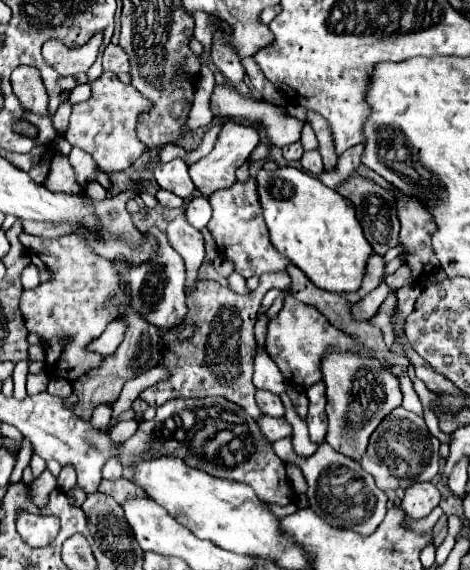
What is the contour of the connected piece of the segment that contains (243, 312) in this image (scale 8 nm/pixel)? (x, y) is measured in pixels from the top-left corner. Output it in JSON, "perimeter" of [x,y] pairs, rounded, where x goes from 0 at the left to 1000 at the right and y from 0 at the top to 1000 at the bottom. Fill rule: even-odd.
{"perimeter":[[[613,477],[562,481],[553,484],[553,502],[532,519],[511,519],[489,505],[455,495],[455,491],[421,491],[404,512],[396,512],[400,547],[383,572],[336,575],[340,604],[336,614],[345,621],[336,642],[353,646],[362,660],[353,667],[332,670],[311,681],[298,698],[319,712],[336,716],[340,709],[366,698],[438,698],[438,695],[472,695],[523,719],[536,733],[549,733],[557,723],[545,712],[536,674],[545,600],[540,600],[540,568],[545,547],[553,540],[557,519],[574,505],[613,505]],[[391,575],[417,575],[400,596],[383,596],[383,582]]]}

